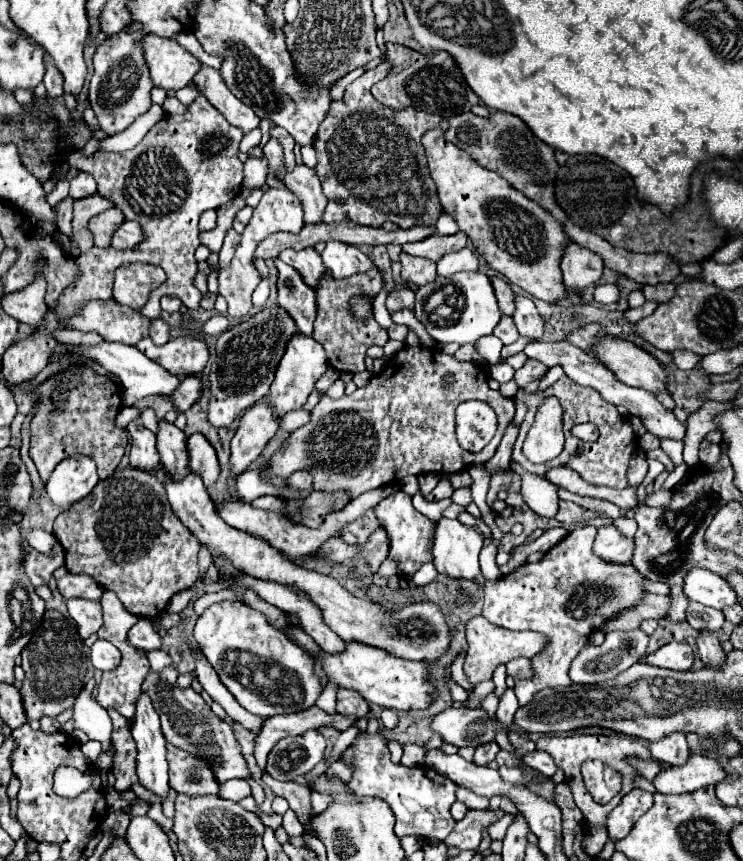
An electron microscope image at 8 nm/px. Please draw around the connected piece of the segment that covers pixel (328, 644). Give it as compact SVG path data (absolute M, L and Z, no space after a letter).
M242 576L240 584L248 584L250 588L256 588L260 598L278 606L284 612L294 614L300 620L300 626L304 628L304 632L308 632L324 652L330 652L330 654L342 652L344 642L340 640L340 636L336 636L336 632L332 632L322 622L324 618L322 618L320 608L308 598L306 592L300 592L300 590L296 592L294 586L272 582L272 580L254 582L254 578L250 578L250 576Z

